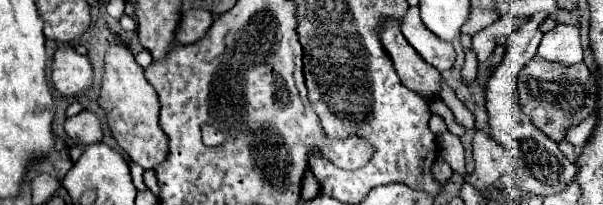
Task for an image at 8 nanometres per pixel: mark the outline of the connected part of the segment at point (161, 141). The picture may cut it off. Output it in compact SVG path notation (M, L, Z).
M110 46L104 56L104 76L98 104L106 112L106 122L116 144L136 164L140 164L144 170L152 170L156 164L166 160L168 138L158 126L158 94L154 86L144 78L142 66L134 60L134 54L126 46Z

